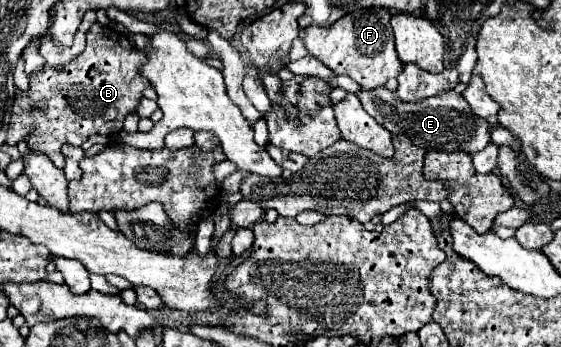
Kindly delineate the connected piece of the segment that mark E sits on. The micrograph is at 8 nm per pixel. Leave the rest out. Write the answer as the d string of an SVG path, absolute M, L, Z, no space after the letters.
M375 88L375 90L361 90L357 94L357 98L361 100L363 108L383 126L387 128L391 134L405 134L415 146L425 148L425 150L465 150L465 152L479 152L483 150L489 140L491 140L491 130L487 126L487 122L483 122L483 118L475 118L471 114L471 106L467 106L465 98L455 94L451 90L451 94L439 94L439 98L427 98L423 102L403 102L397 98L395 92L383 88Z

